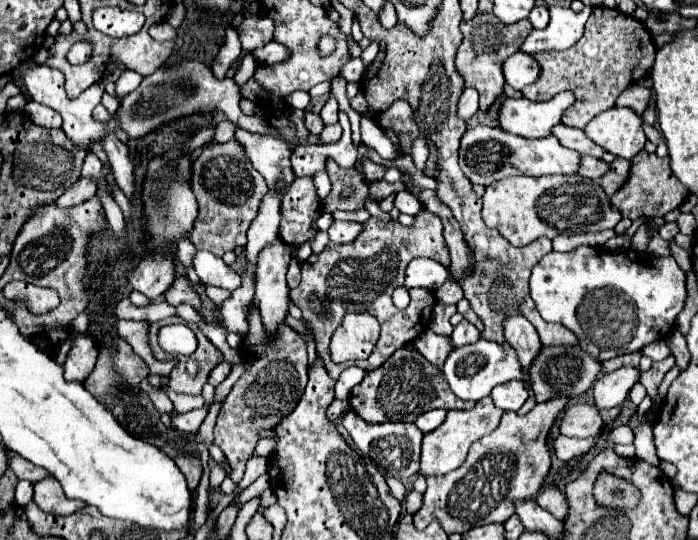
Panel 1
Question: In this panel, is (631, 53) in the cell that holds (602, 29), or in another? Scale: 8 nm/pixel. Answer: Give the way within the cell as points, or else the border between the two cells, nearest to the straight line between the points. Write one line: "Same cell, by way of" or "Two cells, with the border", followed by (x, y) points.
Same cell, by way of (623, 38)

